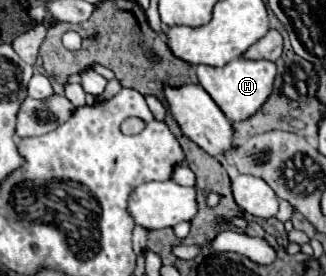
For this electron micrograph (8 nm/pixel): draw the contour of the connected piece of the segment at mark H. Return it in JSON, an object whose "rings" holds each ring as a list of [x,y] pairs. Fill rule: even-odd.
{"rings":[[[235,58],[231,64],[223,68],[213,68],[213,66],[197,66],[197,78],[199,84],[205,88],[205,92],[213,98],[213,102],[221,108],[221,112],[231,120],[239,122],[249,116],[253,116],[263,102],[269,98],[271,88],[273,88],[273,78],[275,78],[275,64],[269,60],[247,60],[247,58]]]}

